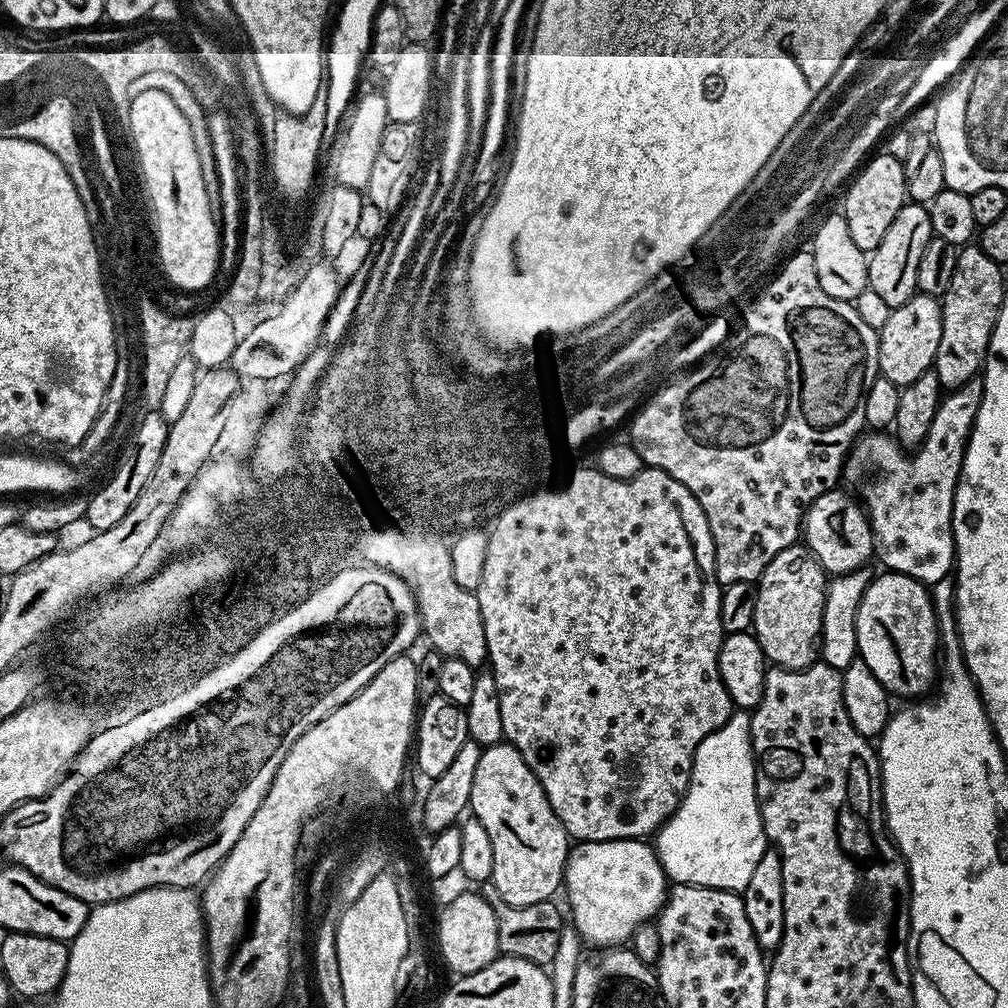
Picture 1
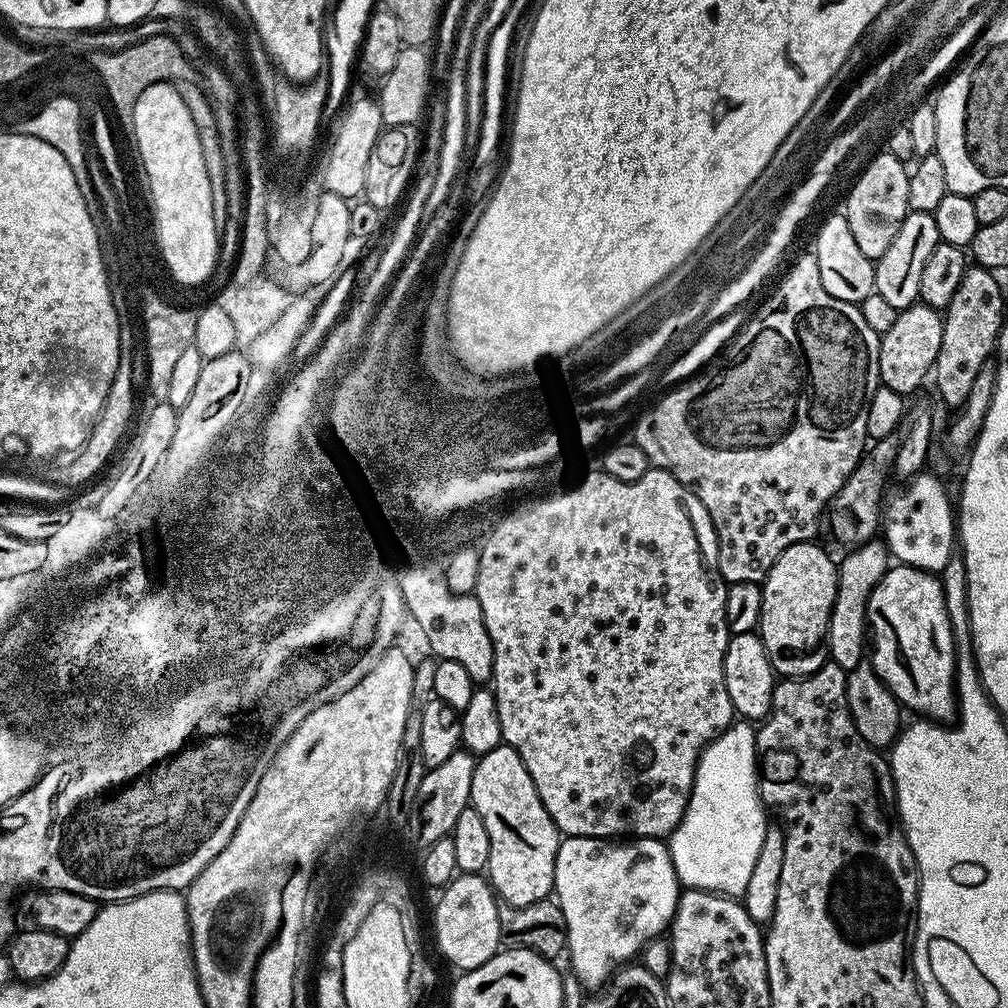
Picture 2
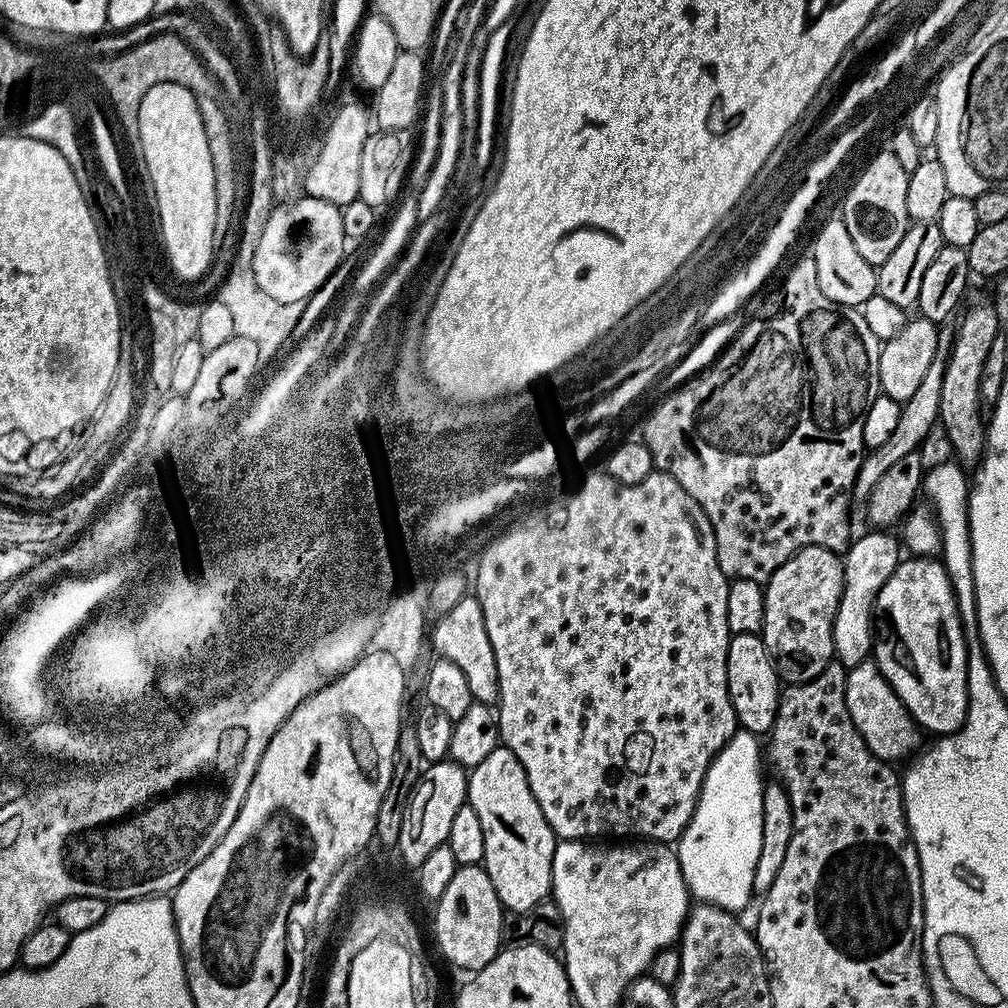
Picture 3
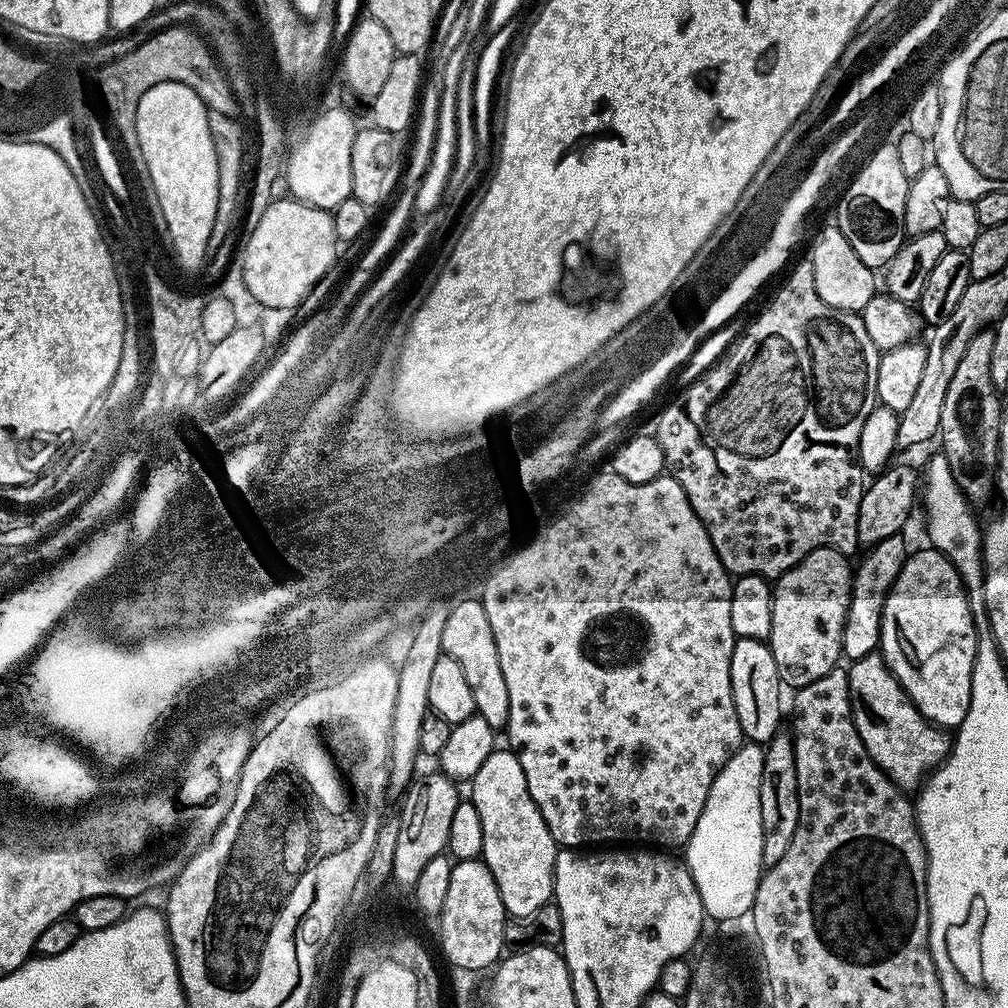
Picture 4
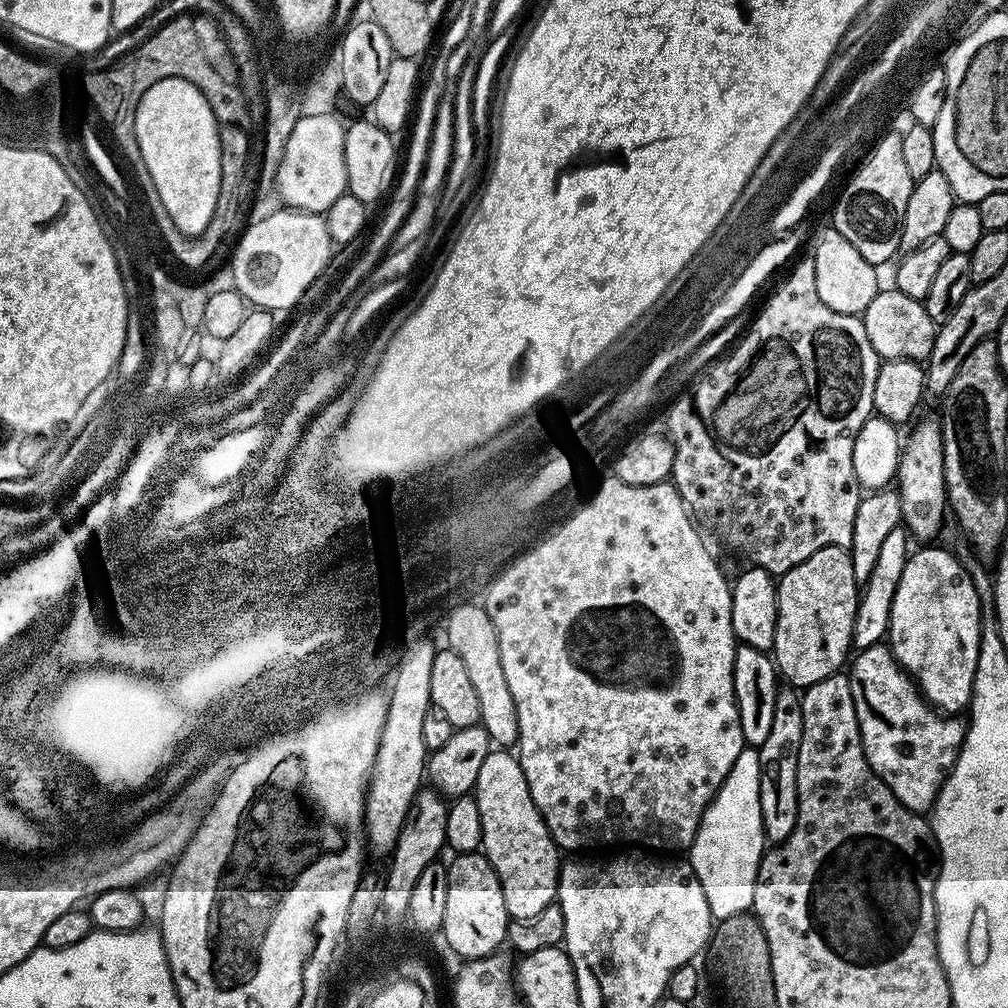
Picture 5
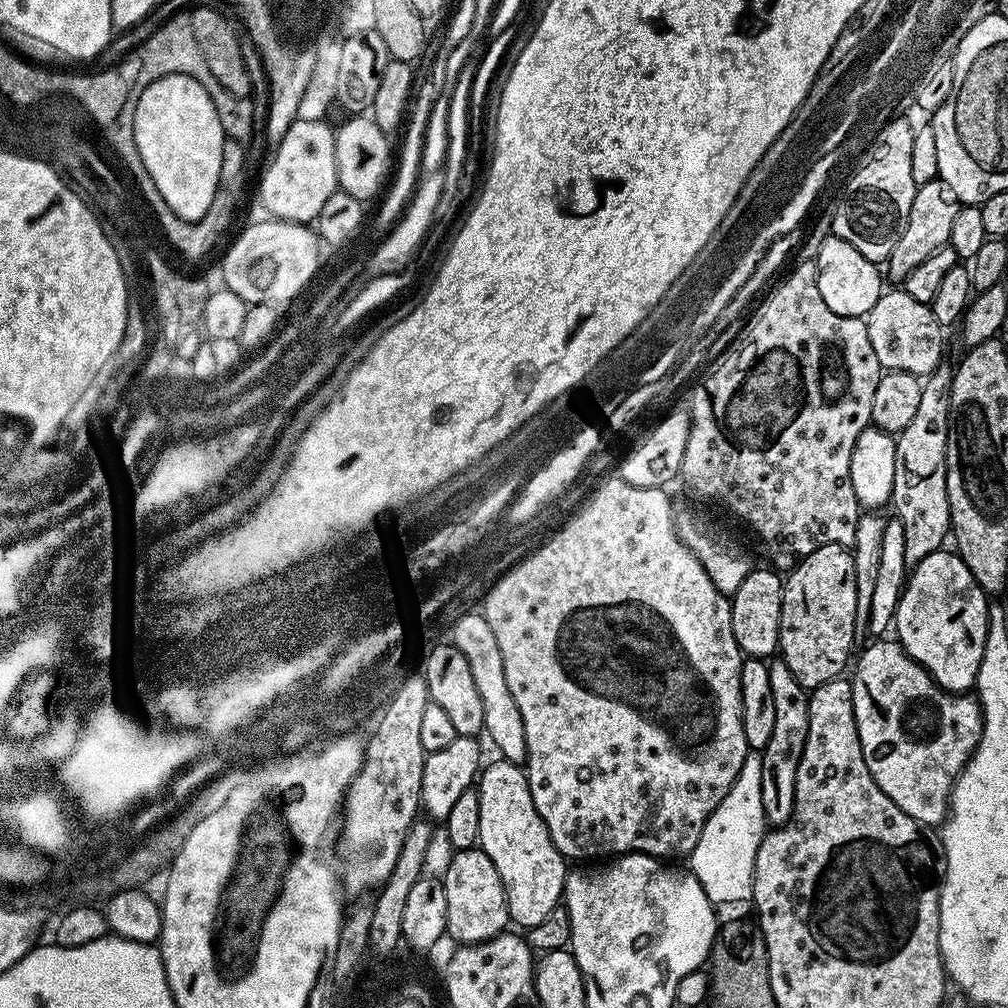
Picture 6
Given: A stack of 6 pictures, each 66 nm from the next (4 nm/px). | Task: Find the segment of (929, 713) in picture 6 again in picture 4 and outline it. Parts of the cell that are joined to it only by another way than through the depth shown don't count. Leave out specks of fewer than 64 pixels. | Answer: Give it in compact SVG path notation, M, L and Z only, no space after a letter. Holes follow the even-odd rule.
M879 651L851 661L847 670L852 717L870 758L901 790L919 789L925 777L948 757L949 733L928 723L912 705Z

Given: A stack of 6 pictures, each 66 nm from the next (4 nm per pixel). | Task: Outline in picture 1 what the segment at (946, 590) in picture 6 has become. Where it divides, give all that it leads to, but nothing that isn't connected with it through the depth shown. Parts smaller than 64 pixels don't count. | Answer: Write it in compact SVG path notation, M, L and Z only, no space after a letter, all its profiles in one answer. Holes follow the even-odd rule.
M881 571L862 594L856 619L856 650L859 659L870 666L870 674L893 697L920 698L933 691L938 680L938 645L940 633L936 626L936 607L932 604L931 591L919 580L910 578L901 572Z

